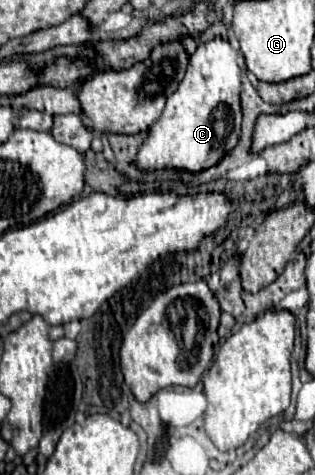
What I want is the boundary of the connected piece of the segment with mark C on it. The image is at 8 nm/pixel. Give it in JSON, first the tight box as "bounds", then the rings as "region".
{"bounds":[137,38,241,172],"region":[[[213,38],[205,44],[199,44],[195,54],[189,58],[187,74],[179,88],[167,98],[161,118],[149,128],[147,140],[137,152],[137,166],[143,170],[157,170],[157,168],[179,168],[199,172],[217,164],[239,140],[241,130],[241,66],[237,50],[225,38]]]}

